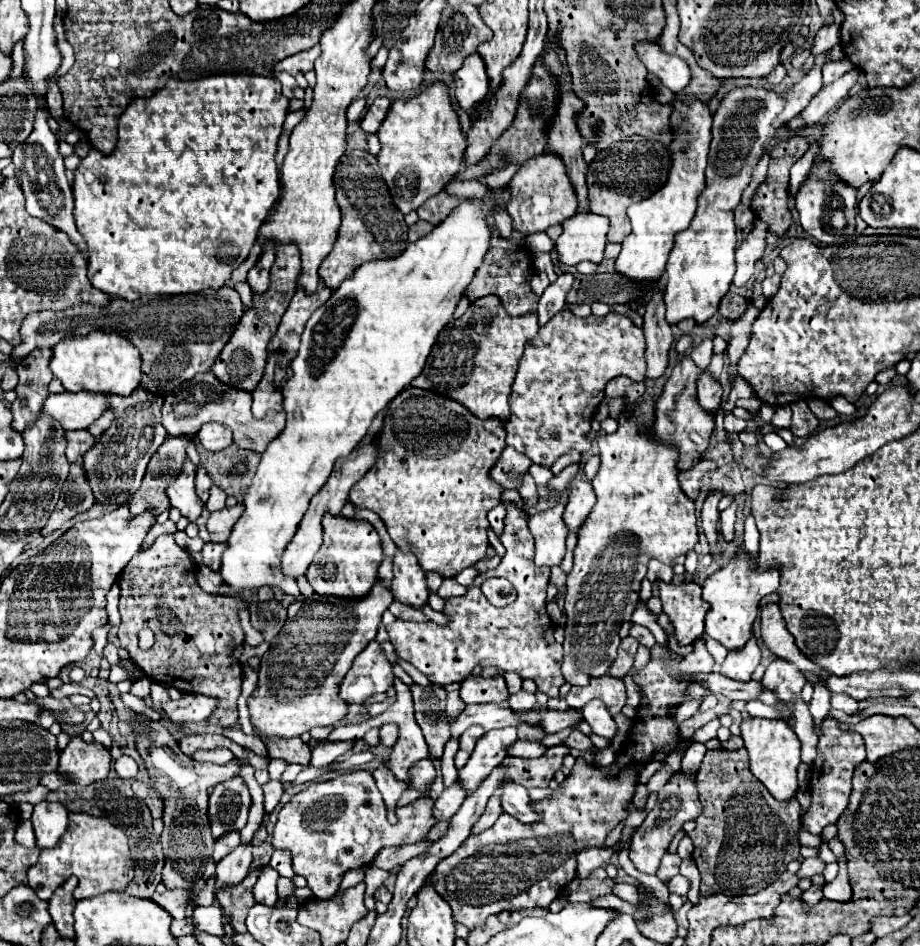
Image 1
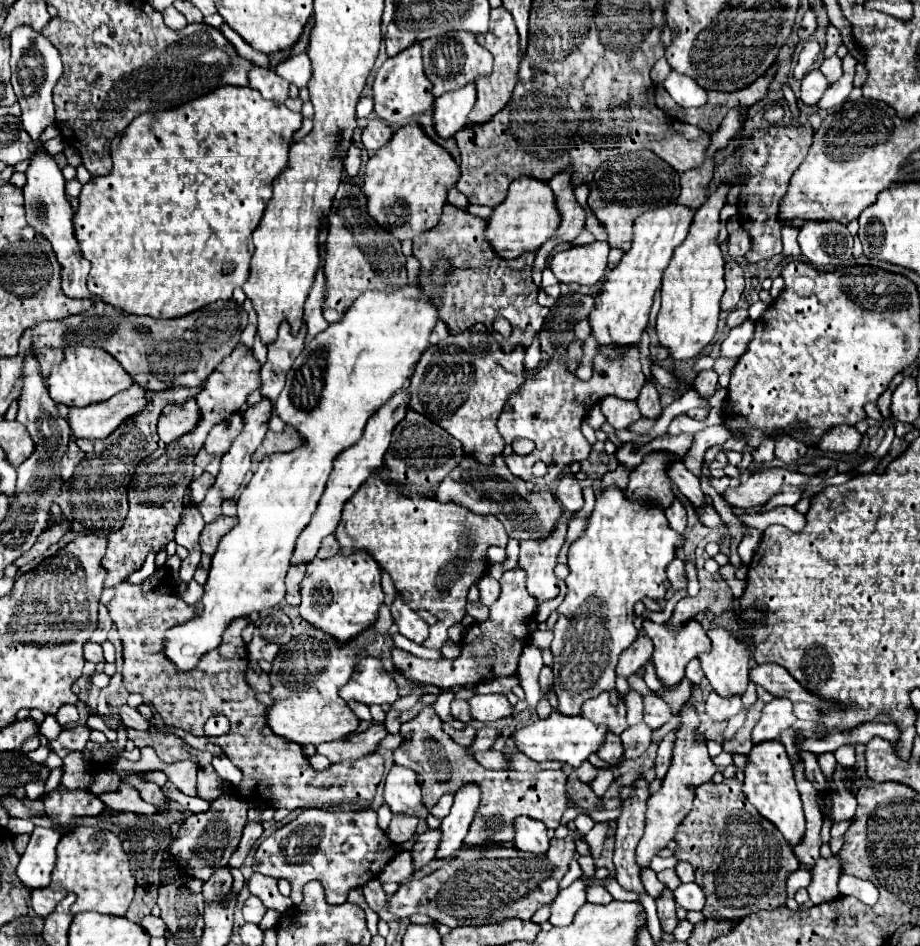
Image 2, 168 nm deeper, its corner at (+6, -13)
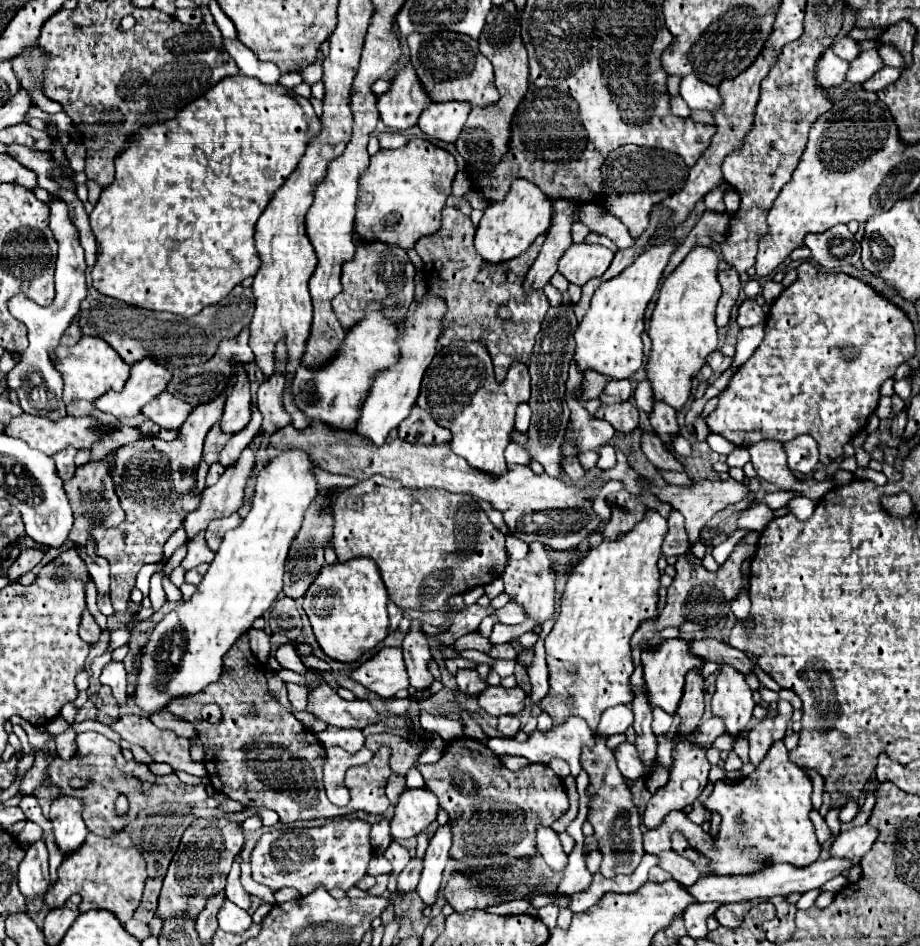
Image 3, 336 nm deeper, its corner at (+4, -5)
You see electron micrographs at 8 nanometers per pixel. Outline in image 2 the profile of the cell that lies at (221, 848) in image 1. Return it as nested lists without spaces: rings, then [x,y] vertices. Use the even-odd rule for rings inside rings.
[[[218,868],[216,874],[204,884],[204,902],[218,902],[218,896],[228,894],[232,888],[230,868]]]

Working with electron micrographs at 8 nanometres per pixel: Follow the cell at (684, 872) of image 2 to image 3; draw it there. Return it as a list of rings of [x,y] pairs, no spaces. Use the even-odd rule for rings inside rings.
[[[778,740],[772,744],[760,766],[756,766],[756,770],[748,778],[736,784],[726,784],[723,781],[714,784],[712,794],[704,801],[704,806],[712,807],[712,810],[718,810],[722,814],[722,824],[716,836],[712,836],[710,831],[689,830],[702,827],[689,821],[684,812],[672,812],[668,814],[660,830],[648,830],[644,834],[644,850],[650,854],[658,854],[660,866],[666,872],[670,872],[676,882],[684,886],[694,884],[700,878],[700,874],[692,866],[692,862],[672,851],[670,846],[672,830],[684,832],[684,836],[692,842],[692,846],[704,850],[704,854],[712,858],[714,874],[720,876],[756,872],[758,868],[762,868],[764,860],[770,860],[772,864],[792,862],[794,866],[808,866],[816,862],[820,856],[820,844],[816,840],[814,826],[808,818],[808,812],[812,808],[810,794],[812,794],[810,778],[800,766],[788,760],[788,750],[784,742]]]

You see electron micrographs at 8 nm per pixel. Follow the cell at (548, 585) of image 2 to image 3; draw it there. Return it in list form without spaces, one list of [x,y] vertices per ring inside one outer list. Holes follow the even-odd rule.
[[[532,542],[528,556],[524,560],[508,560],[506,570],[502,572],[502,582],[506,586],[506,592],[518,604],[522,604],[528,610],[528,616],[538,620],[538,624],[548,620],[554,612],[554,596],[556,596],[554,578],[556,578],[556,574],[554,574],[548,550],[542,542]]]

